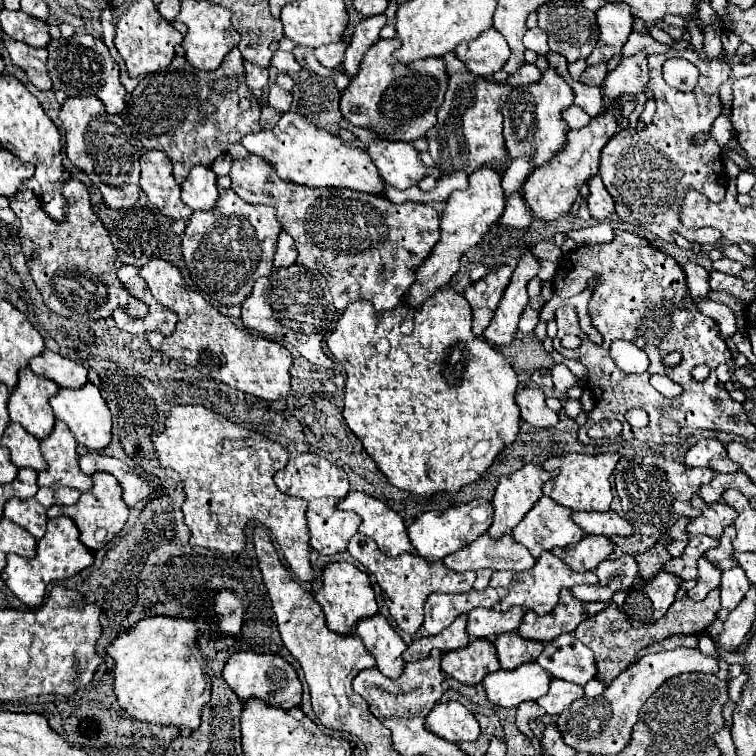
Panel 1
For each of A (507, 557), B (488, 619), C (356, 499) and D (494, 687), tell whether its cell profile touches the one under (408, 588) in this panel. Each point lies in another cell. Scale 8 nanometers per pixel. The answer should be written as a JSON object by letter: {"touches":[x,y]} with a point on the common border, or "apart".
{"A":{"touches":[456,571]},"B":"apart","C":{"touches":[381,549]},"D":"apart"}

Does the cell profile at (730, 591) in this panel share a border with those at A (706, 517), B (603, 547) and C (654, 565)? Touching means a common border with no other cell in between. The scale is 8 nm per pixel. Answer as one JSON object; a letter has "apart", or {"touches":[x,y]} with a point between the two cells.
{"A":"apart","B":"apart","C":"apart"}

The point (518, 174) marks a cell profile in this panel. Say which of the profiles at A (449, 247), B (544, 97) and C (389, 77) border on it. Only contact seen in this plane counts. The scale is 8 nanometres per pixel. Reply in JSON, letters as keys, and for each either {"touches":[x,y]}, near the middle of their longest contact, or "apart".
{"A":{"touches":[502,184]},"B":{"touches":[526,158]},"C":"apart"}

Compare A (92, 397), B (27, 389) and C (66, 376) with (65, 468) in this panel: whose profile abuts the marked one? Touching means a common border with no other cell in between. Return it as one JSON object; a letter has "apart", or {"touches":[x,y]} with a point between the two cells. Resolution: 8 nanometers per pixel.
{"A":{"touches":[68,428]},"B":{"touches":[50,431]},"C":"apart"}

